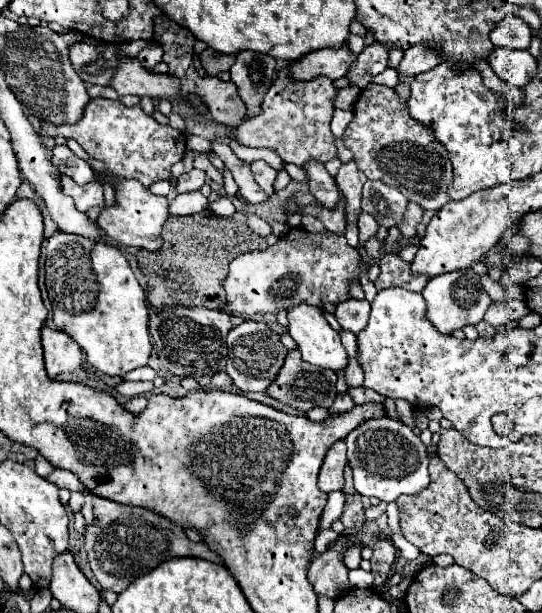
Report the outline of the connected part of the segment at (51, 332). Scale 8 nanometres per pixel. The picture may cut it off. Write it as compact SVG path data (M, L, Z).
M44 326L42 348L44 348L44 362L48 366L50 378L56 378L62 372L72 372L82 362L80 346L62 330Z

